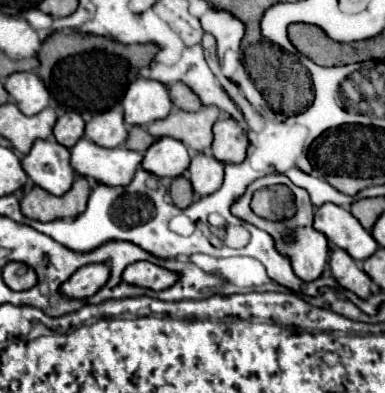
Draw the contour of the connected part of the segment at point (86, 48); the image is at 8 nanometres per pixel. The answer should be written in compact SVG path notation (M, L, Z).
M54 32L38 52L40 78L58 104L80 114L98 114L122 102L128 84L138 78L140 70L152 62L156 52L156 44L122 44L108 36Z

